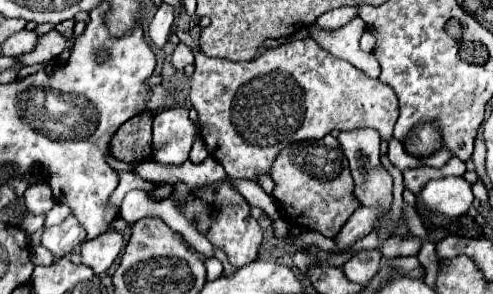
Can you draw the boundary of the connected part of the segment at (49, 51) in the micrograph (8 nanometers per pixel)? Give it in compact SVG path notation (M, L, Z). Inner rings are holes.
M50 31L46 35L40 37L40 43L36 45L36 49L32 53L20 55L16 57L18 61L26 63L26 65L36 65L36 63L46 63L50 59L56 59L62 51L72 51L74 47L74 37L64 39L58 31Z

